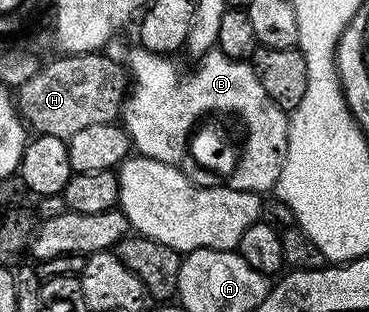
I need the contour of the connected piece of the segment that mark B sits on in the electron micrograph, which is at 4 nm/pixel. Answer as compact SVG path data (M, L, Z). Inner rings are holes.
M134 46L129 52L127 72L131 77L131 91L126 95L123 105L124 115L145 116L141 120L141 140L149 148L182 148L188 149L190 137L193 135L200 116L208 112L230 112L241 119L245 127L245 145L240 146L237 164L231 175L232 187L244 192L269 194L279 182L279 174L283 174L283 162L287 158L287 142L289 141L289 116L286 109L281 108L263 90L263 82L253 72L252 63L243 60L232 60L221 52L210 50L203 56L197 69L190 76L181 76L177 69L176 59L161 56L157 52L149 52L146 48Z

